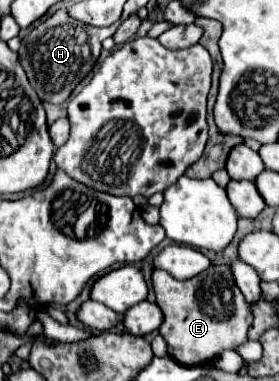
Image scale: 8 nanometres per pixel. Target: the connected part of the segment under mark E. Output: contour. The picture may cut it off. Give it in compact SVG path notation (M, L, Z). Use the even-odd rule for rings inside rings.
M211 265L201 275L179 281L167 271L153 269L151 285L155 301L163 311L159 335L165 339L169 355L183 365L203 365L213 361L221 351L235 349L247 341L251 325L251 305L233 281L227 265Z

